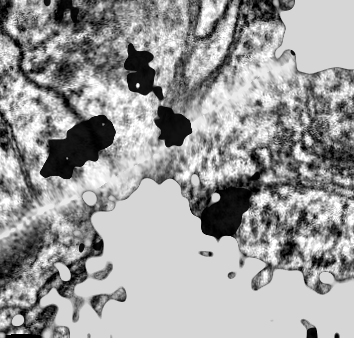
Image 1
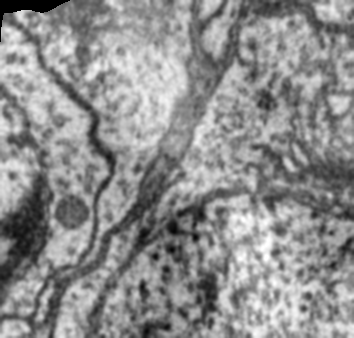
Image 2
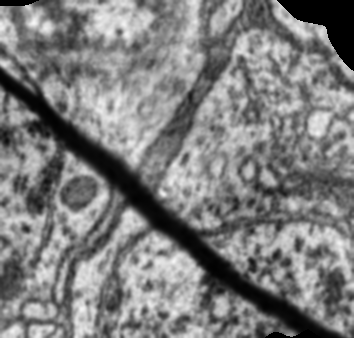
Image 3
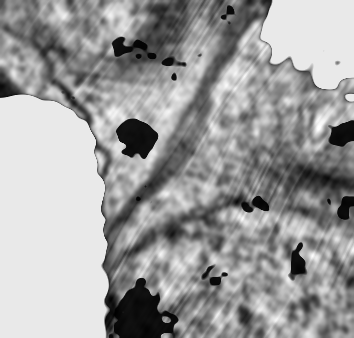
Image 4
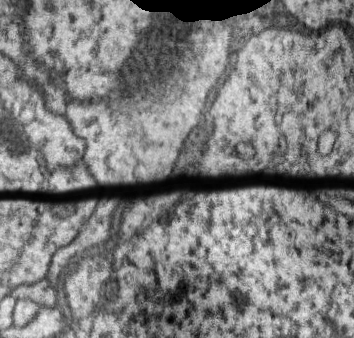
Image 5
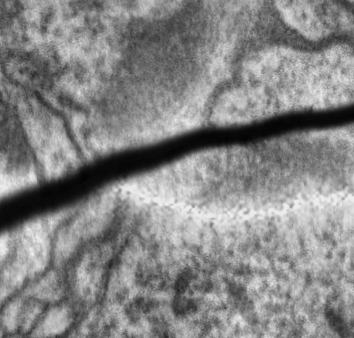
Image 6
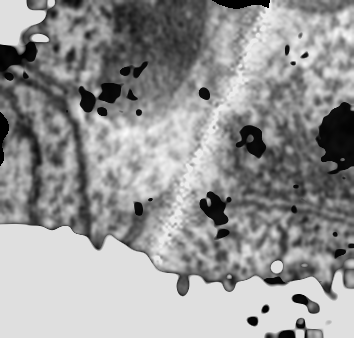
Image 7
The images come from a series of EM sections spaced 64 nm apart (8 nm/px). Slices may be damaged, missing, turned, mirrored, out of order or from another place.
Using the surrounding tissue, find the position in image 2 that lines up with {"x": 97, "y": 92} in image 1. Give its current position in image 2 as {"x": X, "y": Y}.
{"x": 104, "y": 79}

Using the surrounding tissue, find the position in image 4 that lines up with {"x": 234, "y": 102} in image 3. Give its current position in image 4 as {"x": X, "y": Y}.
{"x": 241, "y": 95}

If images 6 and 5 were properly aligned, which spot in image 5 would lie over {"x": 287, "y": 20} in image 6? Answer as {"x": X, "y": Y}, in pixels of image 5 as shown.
{"x": 289, "y": 7}

